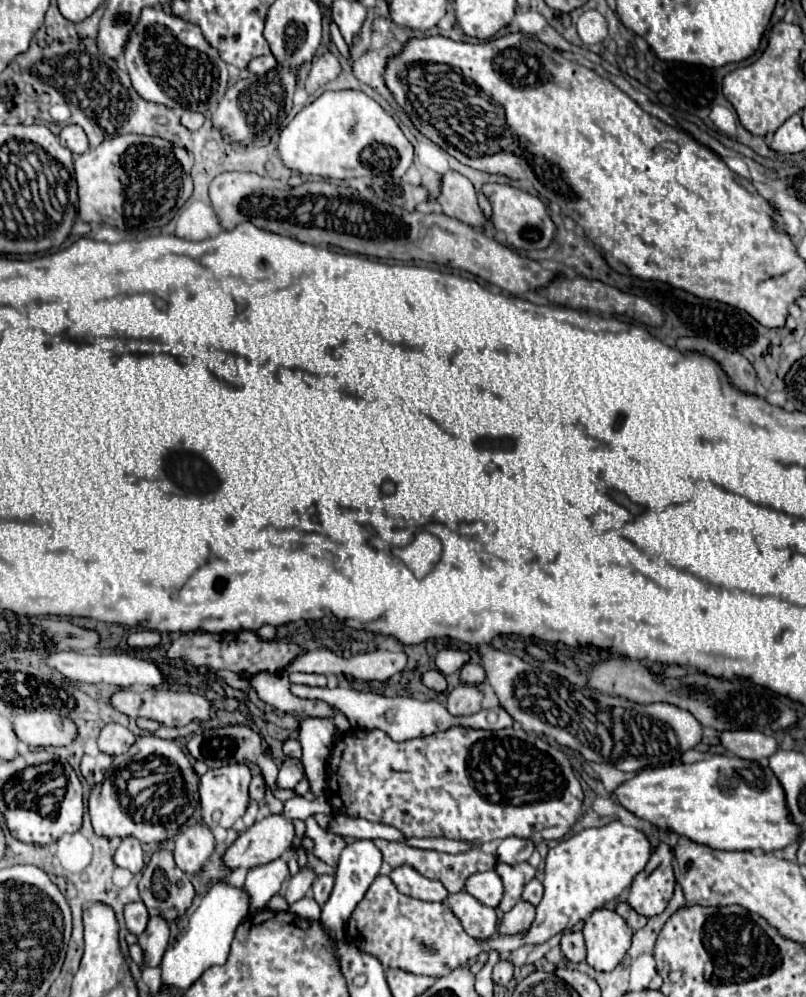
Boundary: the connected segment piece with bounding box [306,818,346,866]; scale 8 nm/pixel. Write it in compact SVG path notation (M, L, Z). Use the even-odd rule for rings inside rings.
M314 818L306 820L306 836L314 840L314 856L316 858L326 862L328 866L336 866L338 864L338 856L340 856L340 852L346 846L342 836L326 832L324 828L318 826L318 822Z

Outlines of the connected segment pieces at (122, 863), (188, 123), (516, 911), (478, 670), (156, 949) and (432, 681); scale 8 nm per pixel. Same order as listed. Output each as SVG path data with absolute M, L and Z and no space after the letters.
M124 838L120 848L116 850L114 854L114 864L120 866L120 868L126 868L130 870L132 874L140 872L144 868L144 852L142 852L142 846L136 838Z
M186 112L186 114L182 116L182 124L184 124L186 128L190 128L190 130L196 130L196 128L200 128L200 126L204 124L204 116L198 114L198 112Z
M526 900L516 902L516 906L504 914L498 932L500 934L518 934L518 932L528 930L534 920L534 910L536 908Z
M474 662L464 664L460 670L460 680L466 684L480 684L484 678L486 678L484 668L480 664L474 664Z
M152 916L148 922L148 928L138 936L138 944L144 950L144 964L146 966L158 966L170 938L170 924L162 916Z
M426 670L424 674L420 674L420 680L424 686L436 690L436 692L444 692L446 690L446 680L438 670Z

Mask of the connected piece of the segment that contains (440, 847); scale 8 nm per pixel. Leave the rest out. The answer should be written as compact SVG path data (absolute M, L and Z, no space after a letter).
M408 838L408 846L414 848L428 848L428 850L438 850L438 852L466 852L474 846L468 846L468 842L452 842L450 838Z

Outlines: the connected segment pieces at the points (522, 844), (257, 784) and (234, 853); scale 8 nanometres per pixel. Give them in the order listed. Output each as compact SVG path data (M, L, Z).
M516 836L512 838L504 838L496 850L496 858L498 862L504 864L518 864L530 858L530 854L534 852L534 842L532 840L520 840Z
M254 776L250 782L250 800L262 802L264 800L264 778L262 776Z
M270 814L242 832L226 850L228 868L254 868L280 858L294 844L294 824L282 814Z

